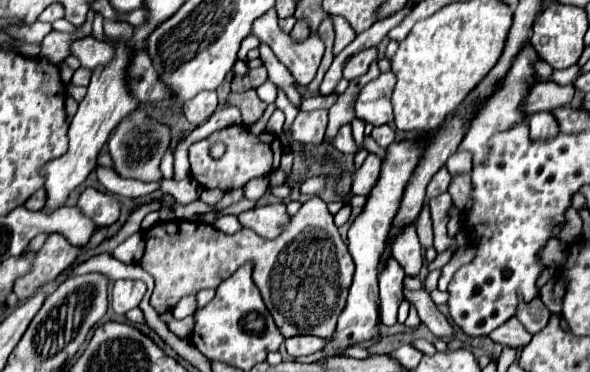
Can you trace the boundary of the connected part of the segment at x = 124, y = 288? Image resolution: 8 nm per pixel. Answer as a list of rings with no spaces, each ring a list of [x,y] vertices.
[[[116,280],[112,290],[112,308],[116,314],[126,314],[136,308],[146,294],[146,284],[142,280]]]

